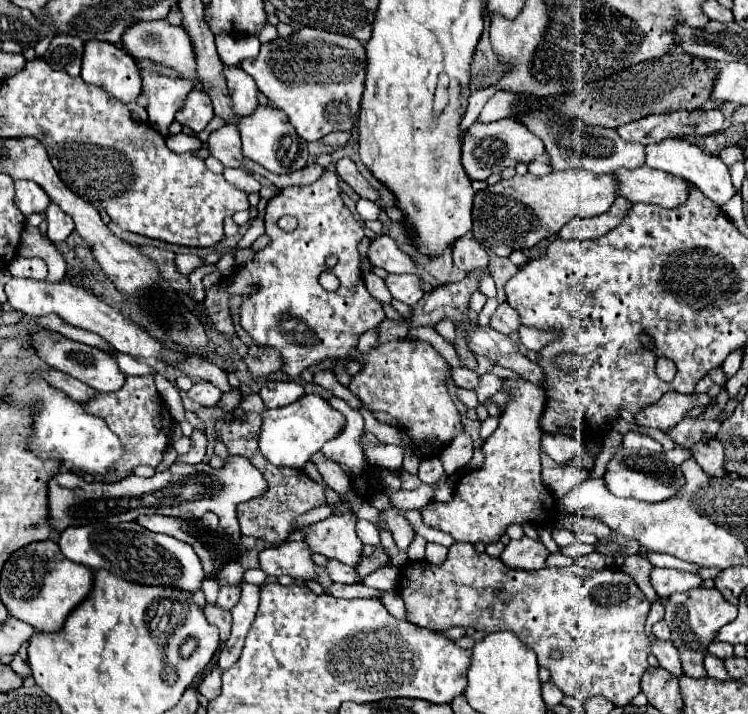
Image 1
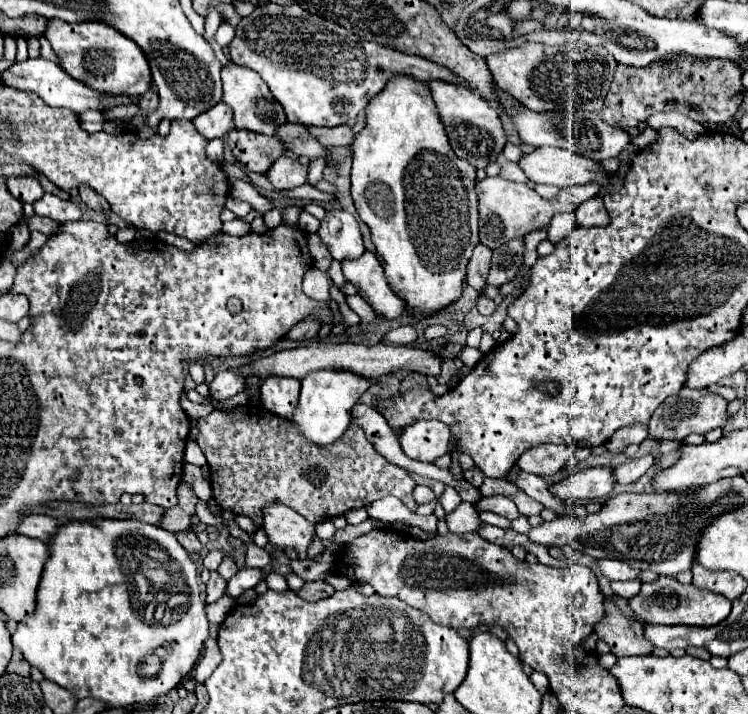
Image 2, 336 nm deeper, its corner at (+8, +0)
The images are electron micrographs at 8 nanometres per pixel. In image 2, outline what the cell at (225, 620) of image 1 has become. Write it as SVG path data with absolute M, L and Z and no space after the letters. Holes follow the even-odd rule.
M210 571L210 581L206 585L206 603L218 601L226 591L226 581L218 575L218 571Z

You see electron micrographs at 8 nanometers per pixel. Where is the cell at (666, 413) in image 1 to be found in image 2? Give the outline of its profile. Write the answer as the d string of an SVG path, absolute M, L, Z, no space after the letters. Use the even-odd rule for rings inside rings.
M682 387L680 393L668 397L652 415L650 419L650 437L656 441L662 439L674 439L674 441L684 441L690 433L708 433L712 429L722 429L732 415L728 415L728 401L708 389L690 389Z

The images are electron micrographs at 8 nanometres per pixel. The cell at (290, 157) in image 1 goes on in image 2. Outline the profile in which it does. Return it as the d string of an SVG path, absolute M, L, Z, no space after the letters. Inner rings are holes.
M230 61L228 65L222 67L222 85L224 85L222 101L234 109L236 129L248 129L262 135L274 135L276 127L286 123L282 105L274 99L268 85L262 81L262 77L256 71Z

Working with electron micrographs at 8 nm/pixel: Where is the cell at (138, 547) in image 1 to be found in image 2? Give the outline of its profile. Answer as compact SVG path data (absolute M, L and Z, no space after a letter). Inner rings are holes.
M24 515L18 523L16 533L32 539L40 539L44 543L50 541L50 535L58 529L58 523L48 515Z

